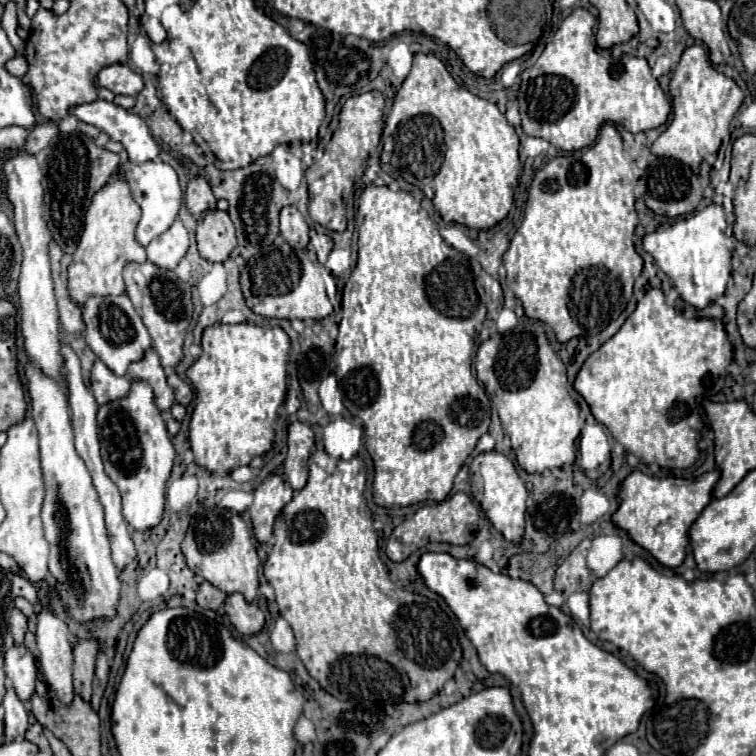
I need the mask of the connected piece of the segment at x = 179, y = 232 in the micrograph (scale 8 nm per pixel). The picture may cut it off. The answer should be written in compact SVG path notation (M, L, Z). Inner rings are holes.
M176 219L168 231L164 231L158 239L154 239L146 247L146 251L148 261L152 261L154 265L174 269L188 251L188 231L180 223L180 219Z

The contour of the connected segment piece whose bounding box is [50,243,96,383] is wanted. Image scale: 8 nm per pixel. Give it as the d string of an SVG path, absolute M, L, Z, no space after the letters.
M52 243L50 245L50 259L52 259L52 279L54 279L54 293L56 293L58 311L60 311L60 323L64 327L66 337L68 337L66 341L70 343L70 347L78 353L78 357L82 361L82 375L88 383L90 369L92 369L92 363L94 363L96 355L86 345L86 341L82 339L82 335L84 335L82 311L72 301L72 297L68 293L68 279L66 279L66 273L62 271L62 267L60 267L60 257L62 257L62 249L56 243Z

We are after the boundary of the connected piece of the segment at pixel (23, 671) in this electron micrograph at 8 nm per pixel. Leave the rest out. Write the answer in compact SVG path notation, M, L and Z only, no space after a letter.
M24 645L10 647L4 657L4 669L16 695L22 701L28 701L34 693L34 681L36 681L36 667L32 653Z

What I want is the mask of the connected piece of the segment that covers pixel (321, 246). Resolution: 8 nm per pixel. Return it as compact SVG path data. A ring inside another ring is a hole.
M314 229L310 231L310 245L316 249L316 255L318 255L318 261L320 263L326 263L326 257L328 253L332 251L332 237L324 235L324 233L316 233Z

